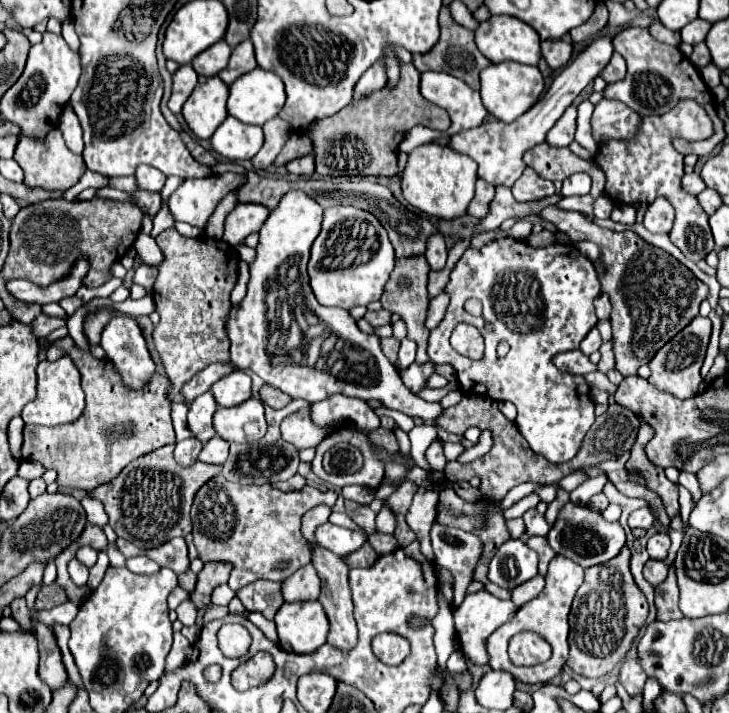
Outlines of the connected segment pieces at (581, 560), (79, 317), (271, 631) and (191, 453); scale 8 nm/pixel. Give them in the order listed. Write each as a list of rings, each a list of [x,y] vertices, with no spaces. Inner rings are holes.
[[[569,501],[559,509],[557,521],[547,535],[547,541],[557,555],[563,555],[587,569],[613,559],[625,545],[625,531],[619,521],[605,521],[601,513],[589,509],[587,505],[575,505]]]
[[[83,305],[83,307],[79,307],[79,309],[69,317],[69,323],[67,323],[69,335],[77,341],[77,345],[79,345],[81,349],[87,349],[87,347],[89,347],[87,341],[85,341],[85,337],[83,337],[83,321],[85,321],[87,313],[89,313],[89,309]]]
[[[249,613],[247,617],[251,619],[251,623],[255,623],[255,625],[257,625],[257,627],[263,631],[263,635],[265,635],[269,641],[275,641],[275,643],[277,643],[277,631],[275,631],[273,621],[263,619],[259,613]]]
[[[189,437],[189,439],[177,441],[175,451],[173,451],[173,457],[175,457],[177,465],[181,465],[181,467],[191,467],[191,465],[197,461],[201,449],[203,449],[203,443],[201,443],[199,439],[195,439],[195,437]]]

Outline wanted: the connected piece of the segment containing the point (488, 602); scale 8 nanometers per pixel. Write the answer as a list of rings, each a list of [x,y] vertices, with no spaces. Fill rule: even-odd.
[[[477,591],[477,593],[467,595],[465,601],[461,603],[461,607],[453,611],[457,641],[459,641],[459,649],[465,655],[465,659],[471,661],[473,665],[489,665],[489,653],[485,649],[487,637],[495,629],[499,629],[503,623],[507,623],[515,613],[517,613],[517,607],[513,601],[501,601],[487,591]]]

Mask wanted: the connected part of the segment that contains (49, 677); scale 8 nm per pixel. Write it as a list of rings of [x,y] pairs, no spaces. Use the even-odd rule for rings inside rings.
[[[35,621],[33,635],[39,643],[39,677],[51,687],[51,691],[57,691],[61,689],[61,685],[67,683],[67,671],[61,661],[61,651],[53,629]]]

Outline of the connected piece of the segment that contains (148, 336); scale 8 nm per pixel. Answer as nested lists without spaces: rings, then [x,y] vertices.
[[[127,315],[127,317],[131,317],[131,319],[135,319],[135,321],[137,321],[137,325],[139,325],[139,327],[142,329],[143,335],[147,342],[147,348],[152,356],[154,363],[155,359],[159,359],[159,363],[161,363],[161,367],[163,367],[161,359],[155,349],[153,339],[153,323],[151,323],[151,319],[149,319],[149,317],[133,317],[133,315]]]

